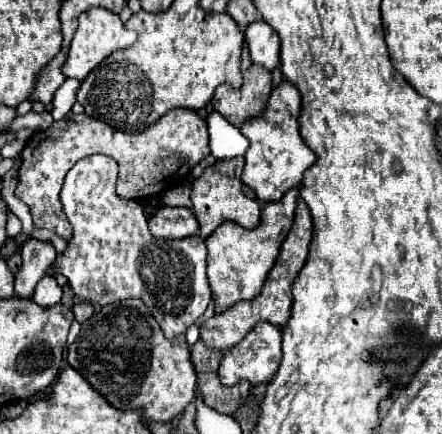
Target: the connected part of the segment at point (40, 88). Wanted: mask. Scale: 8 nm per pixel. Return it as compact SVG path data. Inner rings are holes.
M59 52L59 54L39 72L35 90L33 90L33 94L29 96L29 100L39 100L39 102L43 102L43 104L49 104L49 102L53 100L55 90L61 86L61 82L65 82L65 76L61 74L61 66L63 66L65 58L67 58L67 54L65 54L65 52Z

